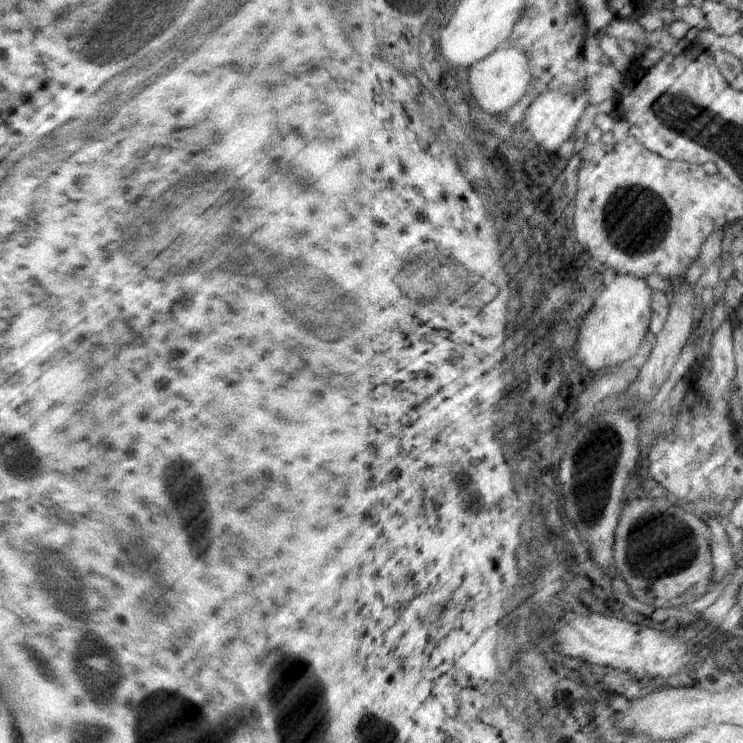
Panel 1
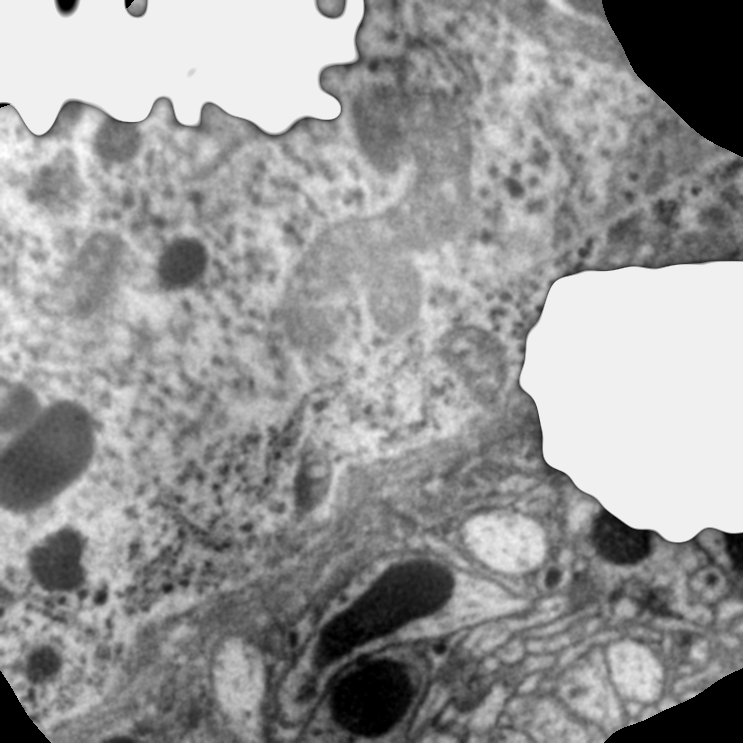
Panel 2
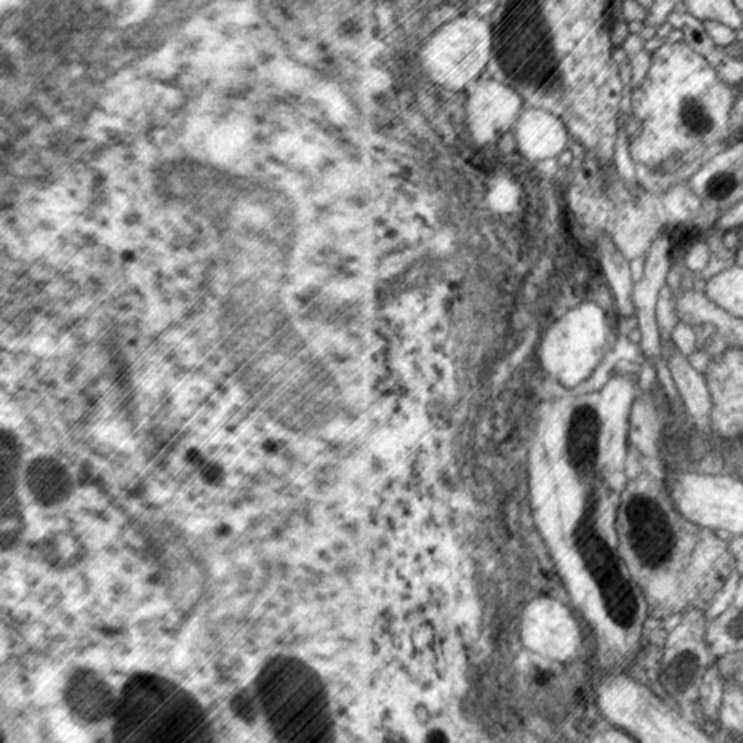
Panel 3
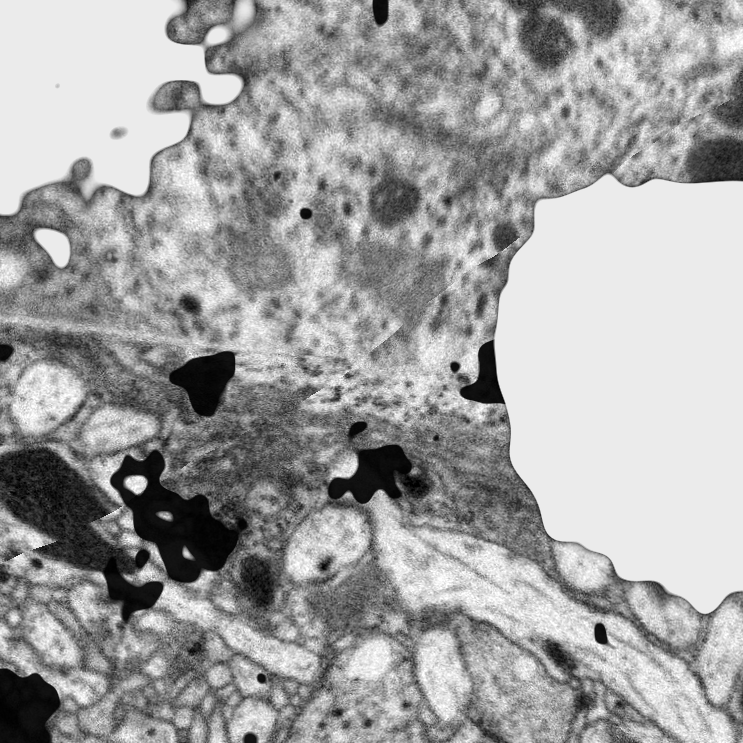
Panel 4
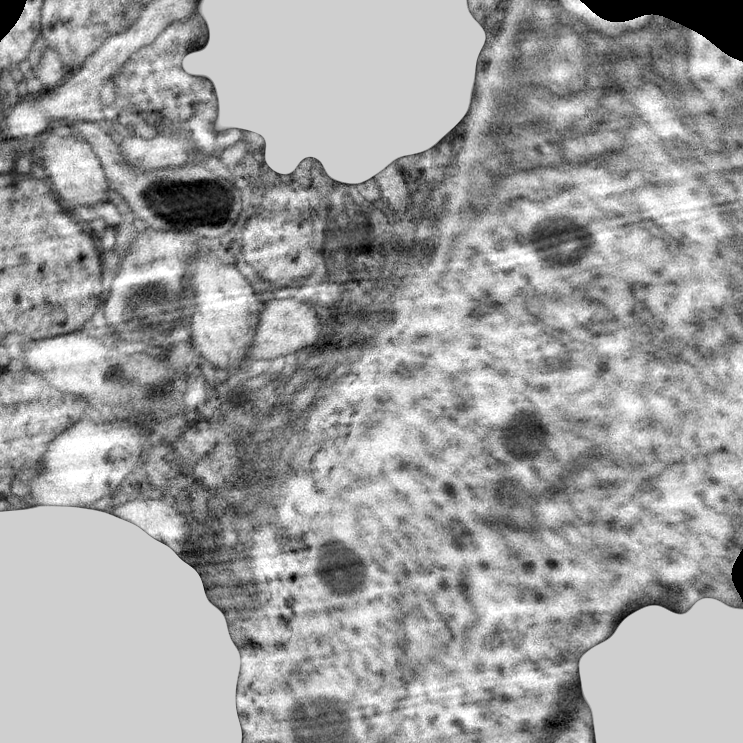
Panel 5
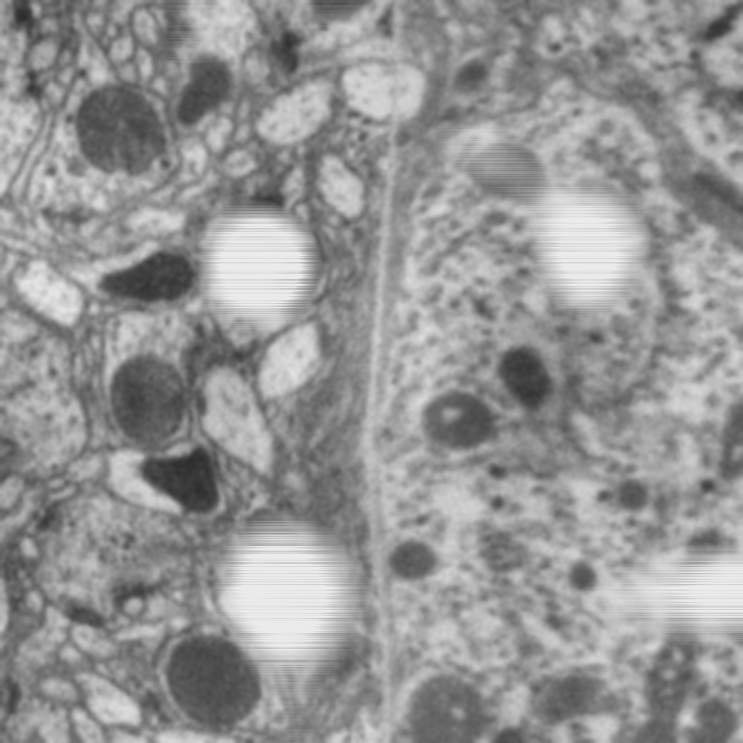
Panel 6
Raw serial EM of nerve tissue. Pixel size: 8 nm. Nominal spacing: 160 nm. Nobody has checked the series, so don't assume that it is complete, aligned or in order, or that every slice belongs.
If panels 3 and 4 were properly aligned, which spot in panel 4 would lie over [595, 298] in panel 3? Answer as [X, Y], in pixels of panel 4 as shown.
[268, 580]

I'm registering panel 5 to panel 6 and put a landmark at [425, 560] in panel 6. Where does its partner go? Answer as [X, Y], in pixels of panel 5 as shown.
[355, 571]

